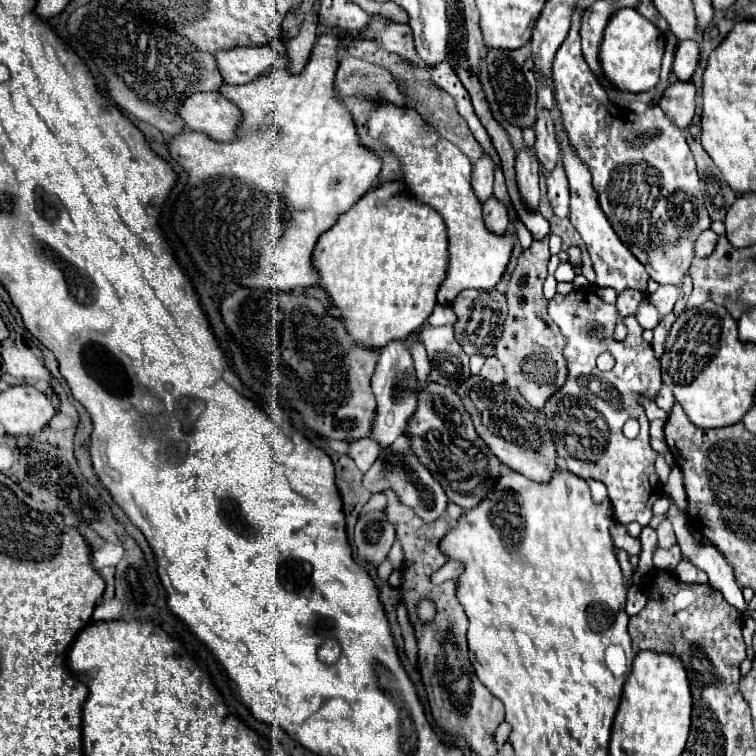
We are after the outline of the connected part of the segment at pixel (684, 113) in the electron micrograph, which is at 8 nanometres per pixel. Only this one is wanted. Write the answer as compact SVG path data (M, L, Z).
M678 81L666 89L660 99L660 109L674 121L680 129L686 129L692 123L696 109L696 87L692 81Z

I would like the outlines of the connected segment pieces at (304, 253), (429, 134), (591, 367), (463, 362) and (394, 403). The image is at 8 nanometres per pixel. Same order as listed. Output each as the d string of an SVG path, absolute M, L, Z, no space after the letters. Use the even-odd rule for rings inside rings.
M330 27L322 33L322 37L316 39L310 59L306 63L306 67L300 73L292 73L288 69L288 63L284 57L278 57L276 63L272 65L274 69L270 69L268 73L260 75L258 79L254 79L252 83L246 85L222 85L220 91L226 93L236 105L242 107L242 137L230 143L224 141L214 141L204 133L196 133L196 131L186 131L178 137L174 137L170 141L170 153L176 161L180 161L180 165L188 171L188 185L184 189L184 193L180 195L180 203L176 203L176 211L174 211L174 221L172 221L172 231L176 235L176 239L180 239L186 247L186 251L190 253L190 257L194 259L196 267L202 271L202 275L206 279L212 279L216 283L220 281L236 281L244 287L274 287L280 291L294 291L294 289L308 289L308 287L316 287L320 285L318 273L312 265L312 253L316 247L318 237L330 229L330 225L334 225L334 221L340 217L340 213L344 213L346 209L350 209L354 205L354 199L358 201L368 189L372 189L378 181L378 173L382 167L382 159L372 153L366 145L362 145L358 133L356 133L356 125L352 119L352 113L338 101L338 91L334 85L334 77L336 77L336 69L340 65L340 51L338 51L338 41L346 35L346 31L342 31L340 27ZM242 183L246 183L250 189L258 191L258 193L242 193ZM272 217L276 217L282 223L282 233L272 233Z
M382 103L382 107L370 113L368 125L370 125L370 137L390 147L398 155L400 163L404 165L402 181L414 193L414 197L434 207L448 225L450 263L448 263L448 277L444 279L444 285L438 291L438 303L452 305L452 301L464 289L494 289L508 267L514 247L514 237L494 235L484 225L482 203L478 201L470 183L470 173L472 173L470 159L462 151L458 159L456 147L444 143L444 161L440 161L436 151L440 137L424 125L424 121L418 117L418 113L414 113L414 109L400 109L396 105Z
M576 289L568 295L556 293L548 305L548 313L568 339L564 349L568 361L568 381L542 409L542 413L552 419L552 437L558 449L558 459L570 473L582 479L598 479L606 485L614 517L620 523L628 525L638 521L646 527L654 517L652 505L658 499L660 481L654 469L658 453L650 447L648 419L638 403L638 397L656 397L656 391L662 385L660 363L654 357L652 347L642 339L642 327L636 317L624 317L624 325L628 329L624 341L612 339L618 319L616 307L604 303L590 289ZM600 331L606 339L594 337ZM606 349L614 355L616 365L604 373L596 367L596 359ZM628 419L636 419L640 423L638 439L624 437L622 425Z
M426 325L420 339L426 345L432 363L430 381L458 387L462 381L470 377L468 355L462 351L462 345L456 341L454 327Z
M390 341L380 355L380 361L376 365L376 373L372 377L372 389L376 395L378 411L376 411L376 421L372 429L372 437L380 441L382 447L390 445L396 437L400 437L406 431L408 421L418 409L418 379L416 379L416 369L412 355L406 347L404 341Z

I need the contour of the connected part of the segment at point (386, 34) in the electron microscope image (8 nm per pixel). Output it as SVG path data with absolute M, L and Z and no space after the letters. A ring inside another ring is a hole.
M390 19L390 25L384 27L378 37L380 41L380 47L388 49L388 51L394 51L398 55L404 55L404 57L410 57L414 61L420 61L424 65L424 61L418 57L418 53L414 51L414 43L412 43L412 31L408 25L404 23L396 23Z

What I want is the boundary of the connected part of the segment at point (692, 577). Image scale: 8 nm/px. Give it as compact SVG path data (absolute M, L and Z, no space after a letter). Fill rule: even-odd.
M682 559L674 571L674 575L684 583L708 583L708 575L694 567L688 559Z

